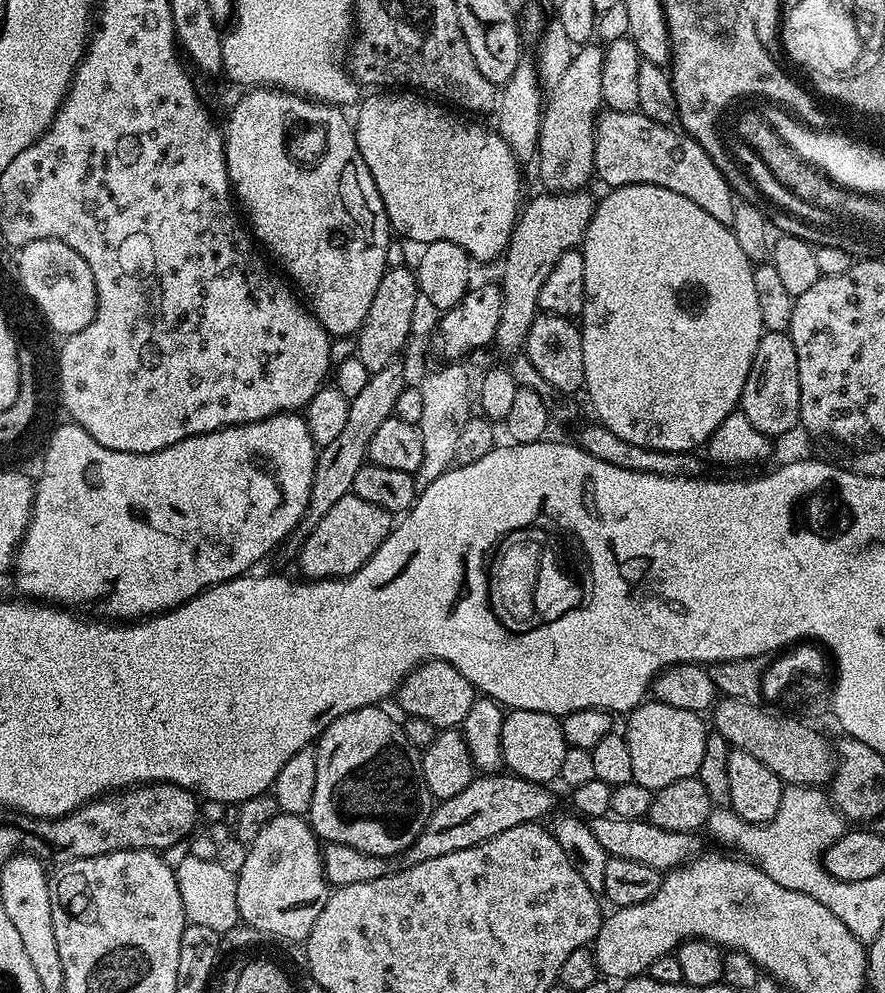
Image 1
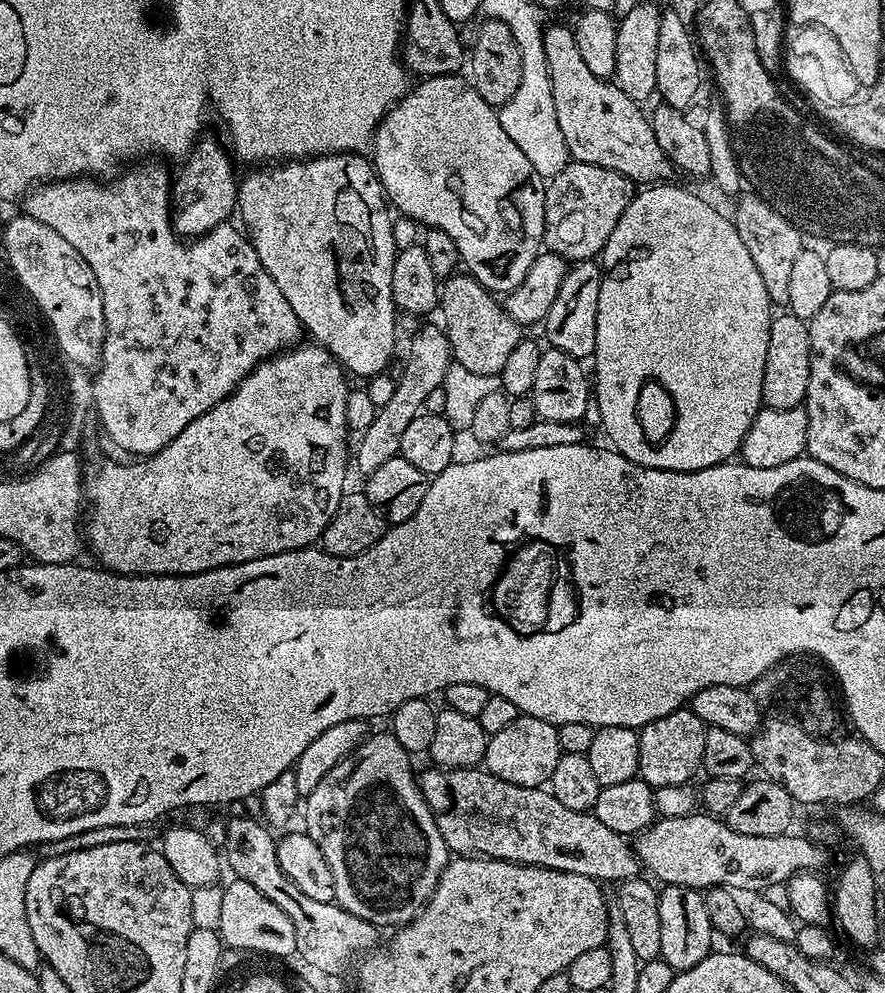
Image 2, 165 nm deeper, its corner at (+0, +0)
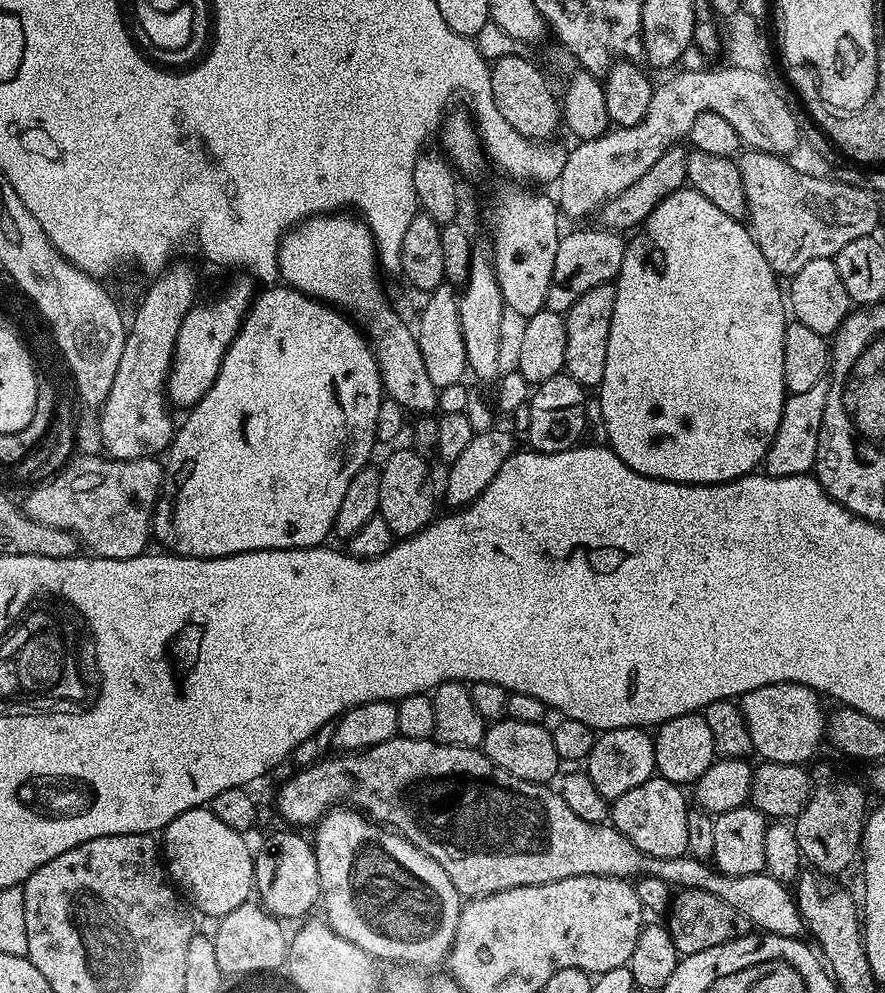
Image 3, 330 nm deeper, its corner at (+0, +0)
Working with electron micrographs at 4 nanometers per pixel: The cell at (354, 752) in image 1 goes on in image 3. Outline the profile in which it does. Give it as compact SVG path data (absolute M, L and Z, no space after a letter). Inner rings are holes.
M351 806L329 808L314 826L314 832L320 898L329 926L377 961L396 960L392 962L417 970L429 970L435 964L443 965L456 940L462 907L460 892L454 890L454 882L450 882L446 870L442 870L434 858L418 850L400 833L377 824Z

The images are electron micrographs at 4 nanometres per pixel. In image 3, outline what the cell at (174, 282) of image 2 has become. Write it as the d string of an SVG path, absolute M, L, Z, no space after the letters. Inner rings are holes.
M244 274L237 276L240 277L230 281L213 300L193 306L178 330L176 354L172 357L171 368L168 369L166 395L173 405L181 404L184 410L191 409L193 404L199 402L208 393L210 386L214 386L226 350L238 334L249 308L252 307L253 281Z

